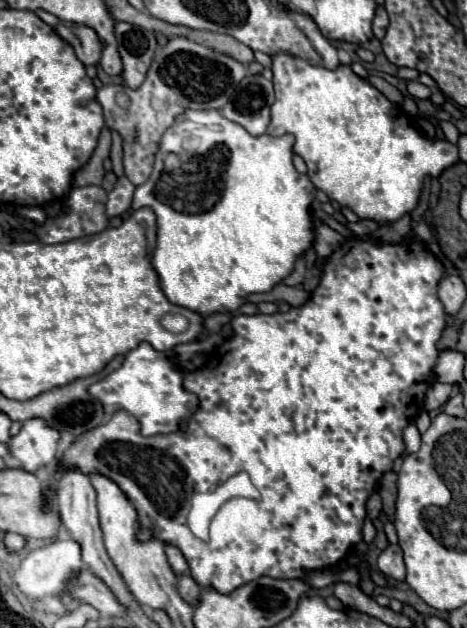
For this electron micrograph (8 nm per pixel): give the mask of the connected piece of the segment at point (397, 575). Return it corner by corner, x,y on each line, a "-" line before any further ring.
387,545
387,549
381,551
377,565
391,579
397,579
397,581
405,579
405,563
401,561
401,547
399,545

